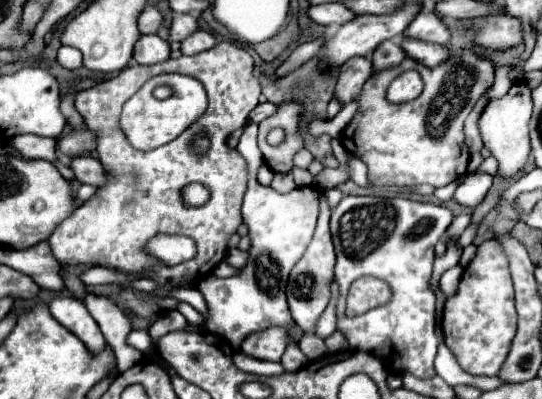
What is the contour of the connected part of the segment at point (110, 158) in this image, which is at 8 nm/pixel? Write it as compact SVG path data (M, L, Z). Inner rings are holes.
M219 42L215 48L197 56L181 56L155 66L125 68L113 78L101 82L101 86L79 92L75 96L75 108L89 128L99 132L99 160L111 178L91 200L77 206L75 212L51 234L49 246L57 262L65 266L85 264L117 268L139 278L155 280L157 290L149 296L159 300L167 298L173 288L195 288L195 282L213 272L213 268L225 258L227 240L243 224L241 202L247 190L247 166L245 158L241 158L235 148L227 146L227 138L233 130L247 124L249 112L259 104L259 96L261 86L253 76L253 56L233 42ZM165 70L193 76L205 84L209 108L201 120L192 124L177 140L151 152L139 152L121 134L117 120L123 104L149 78L163 74ZM197 134L207 134L207 154L185 152ZM191 182L201 182L211 190L211 200L201 208L185 208L179 198L179 190ZM157 234L183 234L193 238L196 256L173 268L167 268L156 258L147 258L143 246Z

